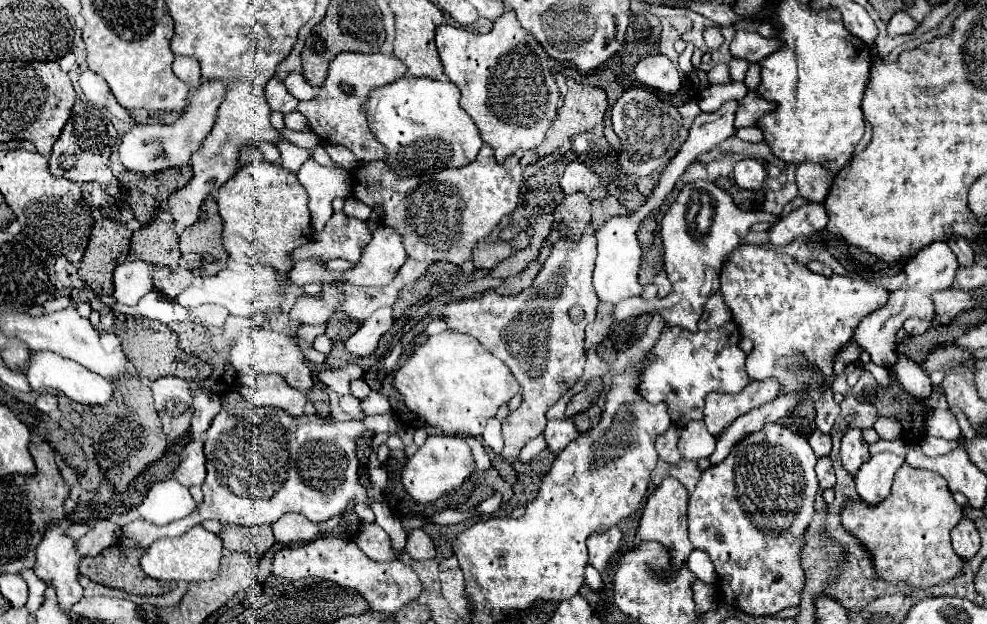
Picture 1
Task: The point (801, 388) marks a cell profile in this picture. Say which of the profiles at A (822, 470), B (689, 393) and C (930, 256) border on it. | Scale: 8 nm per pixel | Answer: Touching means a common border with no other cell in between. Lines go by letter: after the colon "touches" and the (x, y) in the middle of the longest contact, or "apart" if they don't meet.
A: apart
B: touches (731, 313)
C: touches (867, 315)

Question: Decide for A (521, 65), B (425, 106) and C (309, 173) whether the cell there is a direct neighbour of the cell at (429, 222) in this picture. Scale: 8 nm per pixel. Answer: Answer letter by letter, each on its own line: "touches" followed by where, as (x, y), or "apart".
A: touches (493, 153)
B: touches (435, 170)
C: touches (351, 183)

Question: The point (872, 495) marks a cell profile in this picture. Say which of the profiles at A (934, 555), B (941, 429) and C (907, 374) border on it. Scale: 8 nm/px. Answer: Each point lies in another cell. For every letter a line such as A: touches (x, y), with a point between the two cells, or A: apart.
A: touches (889, 490)
B: apart
C: apart

